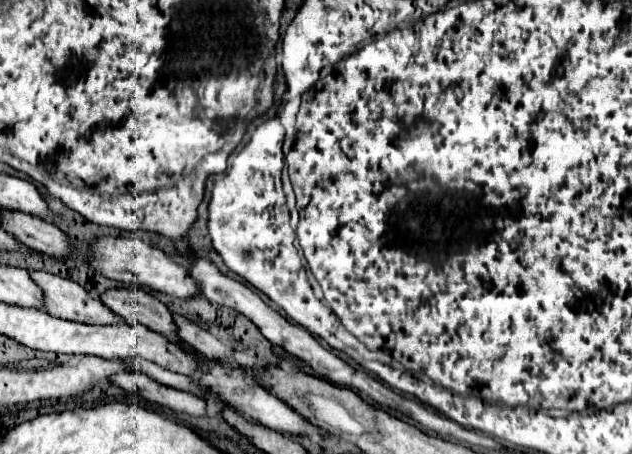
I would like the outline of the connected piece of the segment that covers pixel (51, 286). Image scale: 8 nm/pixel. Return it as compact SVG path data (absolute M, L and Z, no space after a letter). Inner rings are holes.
M31 271L35 283L47 297L47 313L59 319L87 323L87 325L115 325L117 315L103 305L101 299L93 297L81 285L71 279L63 279L45 271Z

